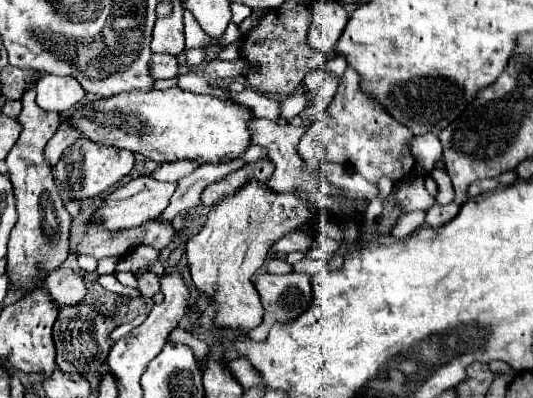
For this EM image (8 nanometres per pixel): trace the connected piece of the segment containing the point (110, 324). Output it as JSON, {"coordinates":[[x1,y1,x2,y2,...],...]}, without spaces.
{"coordinates":[[78,305,60,307,60,315,58,315,58,321,54,327,54,343,58,349,56,365,62,371,80,373,80,375,102,371,108,351,112,347,108,335,114,331,114,327,116,327,116,323,112,317,106,317,94,309,80,309]]}

